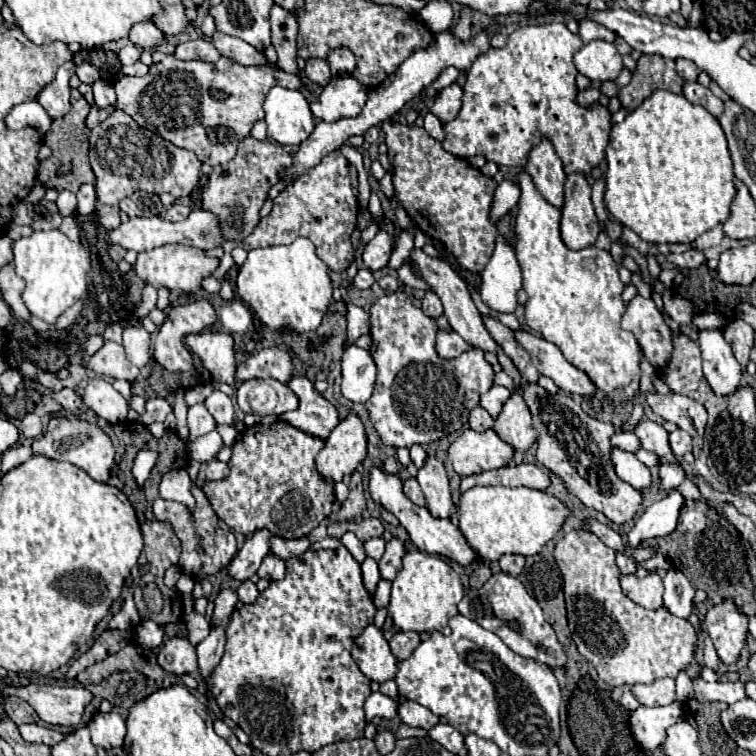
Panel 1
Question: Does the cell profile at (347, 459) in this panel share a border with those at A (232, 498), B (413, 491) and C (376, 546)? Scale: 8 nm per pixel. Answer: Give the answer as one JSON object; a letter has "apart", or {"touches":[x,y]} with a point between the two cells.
{"A":{"touches":[317,470]},"B":"apart","C":"apart"}

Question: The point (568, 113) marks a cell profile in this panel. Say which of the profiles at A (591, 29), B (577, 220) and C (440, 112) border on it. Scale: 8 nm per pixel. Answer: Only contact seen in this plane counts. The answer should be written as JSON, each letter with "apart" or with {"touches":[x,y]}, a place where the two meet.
{"A":{"touches":[579,38]},"B":{"touches":[577,171]},"C":{"touches":[458,111]}}

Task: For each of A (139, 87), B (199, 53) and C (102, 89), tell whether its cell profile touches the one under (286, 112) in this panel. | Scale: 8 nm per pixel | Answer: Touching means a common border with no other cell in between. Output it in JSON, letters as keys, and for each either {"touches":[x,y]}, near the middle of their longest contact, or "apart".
{"A":{"touches":[269,92]},"B":"apart","C":"apart"}

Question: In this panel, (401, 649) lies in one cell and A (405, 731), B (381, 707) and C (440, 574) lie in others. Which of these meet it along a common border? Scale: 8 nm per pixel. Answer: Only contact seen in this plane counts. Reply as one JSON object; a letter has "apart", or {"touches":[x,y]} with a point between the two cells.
{"A":"apart","B":"apart","C":{"touches":[408,630]}}

